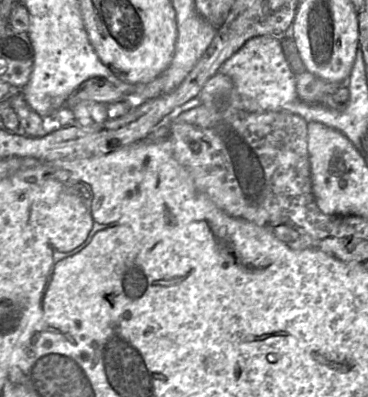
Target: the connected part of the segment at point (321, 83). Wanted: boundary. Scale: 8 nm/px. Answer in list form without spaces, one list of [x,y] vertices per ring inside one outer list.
[[[309,71],[297,75],[297,92],[299,98],[310,104],[325,106],[343,106],[337,104],[332,95],[340,88],[349,88],[350,76],[339,82],[329,82]]]

